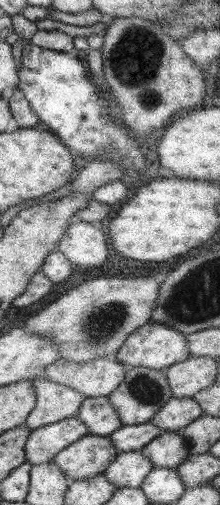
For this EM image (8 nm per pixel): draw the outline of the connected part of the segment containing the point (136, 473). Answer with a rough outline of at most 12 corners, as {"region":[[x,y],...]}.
{"region":[[140,451],[117,452],[102,474],[138,488],[152,468]]}

